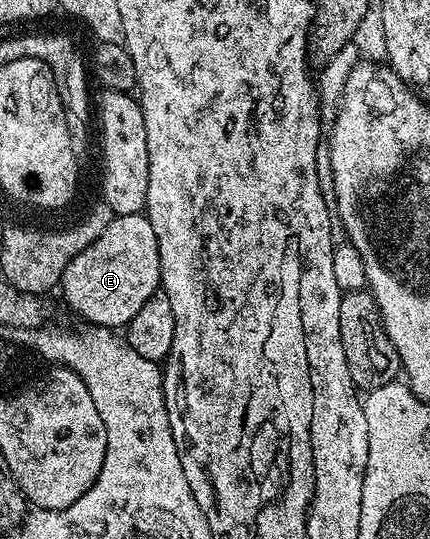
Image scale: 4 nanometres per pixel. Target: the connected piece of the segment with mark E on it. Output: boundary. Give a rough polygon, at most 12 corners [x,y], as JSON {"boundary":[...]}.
{"boundary":[[144,213],[118,214],[67,264],[65,302],[124,328],[161,284]]}

